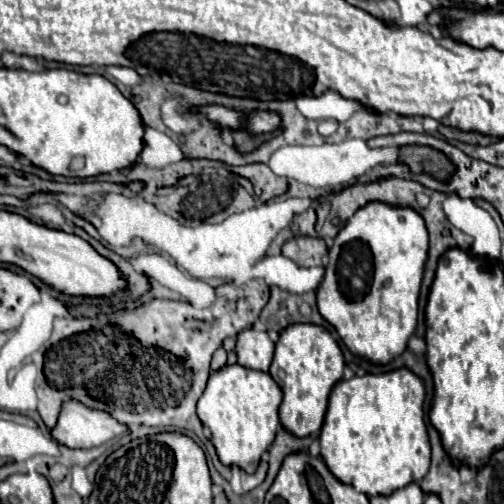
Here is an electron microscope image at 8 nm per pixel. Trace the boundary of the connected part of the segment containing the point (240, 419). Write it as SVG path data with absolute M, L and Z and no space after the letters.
M232 364L210 374L208 386L198 400L198 418L210 428L222 464L236 464L246 472L256 470L262 452L268 450L280 426L280 402L282 390L268 372Z

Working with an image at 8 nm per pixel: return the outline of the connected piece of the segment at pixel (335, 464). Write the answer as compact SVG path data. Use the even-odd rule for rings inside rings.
M408 368L368 372L340 380L332 392L320 430L320 456L330 472L364 494L390 494L424 478L430 466L430 440L424 422L426 386Z

